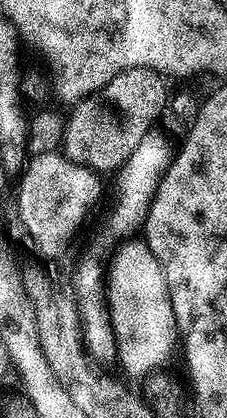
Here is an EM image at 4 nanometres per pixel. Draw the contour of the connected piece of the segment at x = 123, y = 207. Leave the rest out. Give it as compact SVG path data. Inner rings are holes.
M152 130L137 142L137 150L129 154L129 158L117 170L115 180L115 197L111 200L111 209L107 212L107 229L103 236L95 240L87 248L87 253L79 260L75 268L75 298L73 305L79 312L79 326L82 344L88 357L96 365L114 365L117 360L115 350L115 335L111 325L111 309L107 307L107 285L105 283L105 260L103 262L103 247L107 240L126 241L134 237L142 229L149 214L149 206L155 201L157 186L166 175L168 166L173 159L173 144L167 141L167 136L160 130ZM119 176L119 177L118 177ZM107 239L107 240L106 240Z

